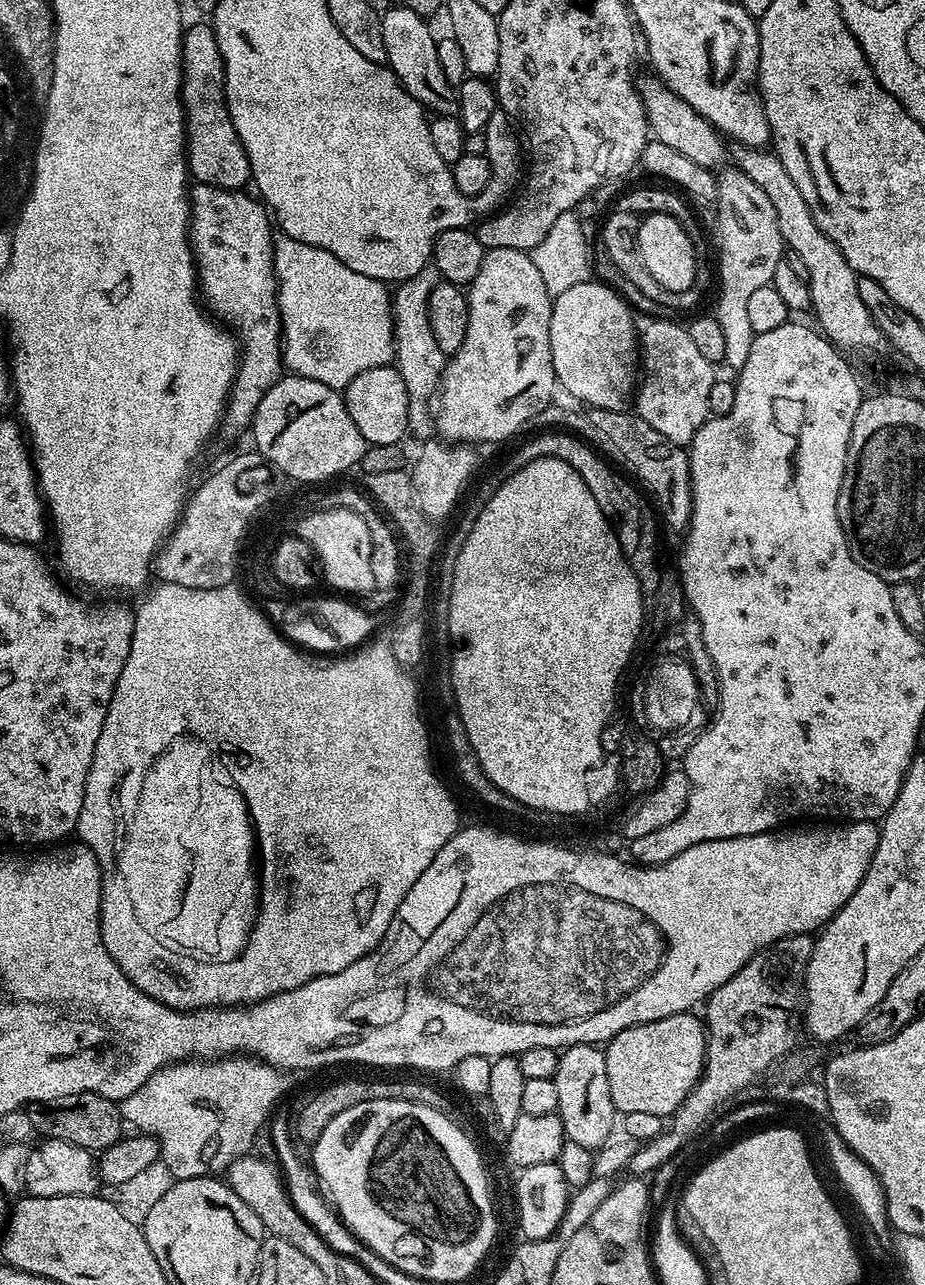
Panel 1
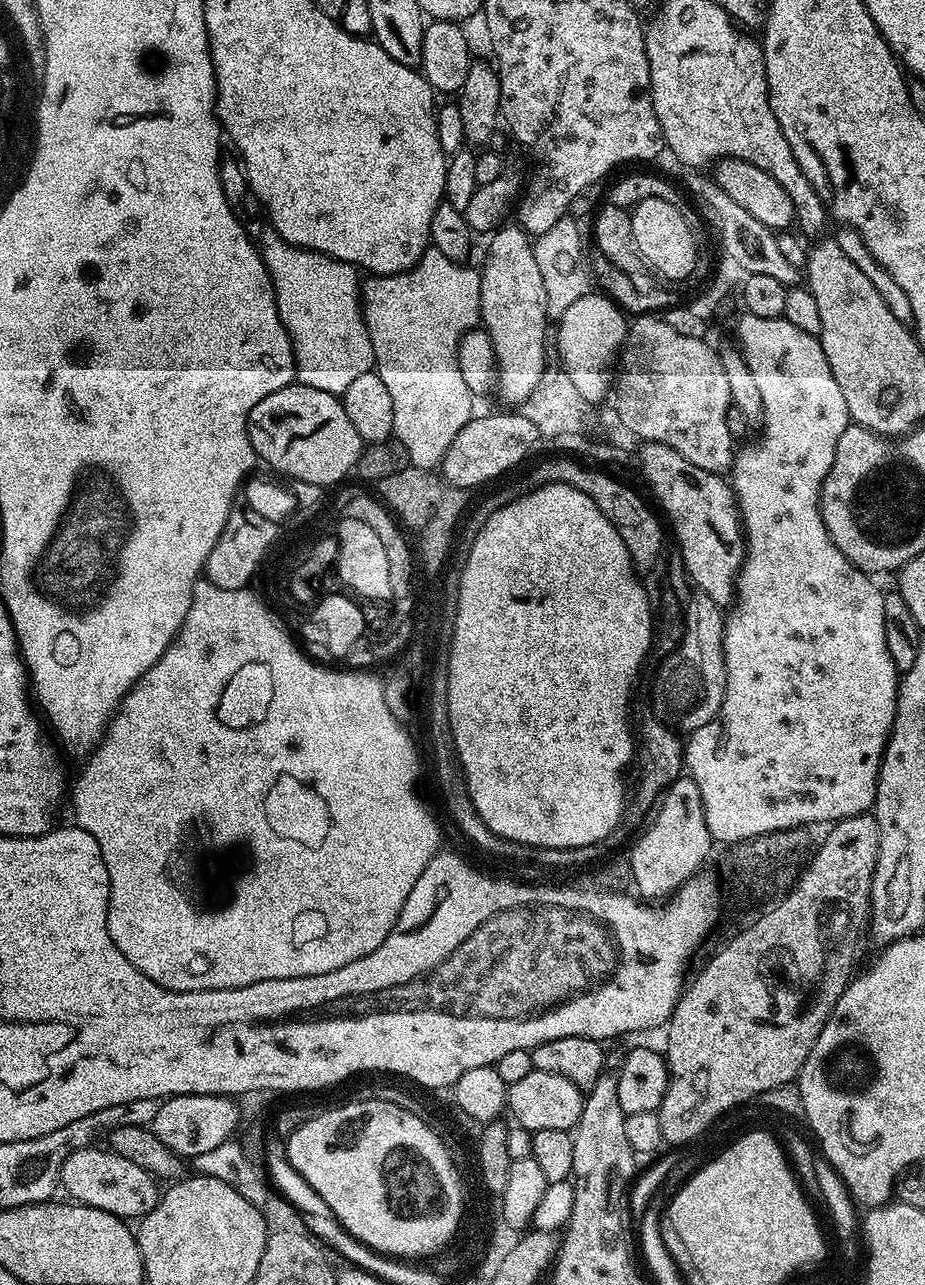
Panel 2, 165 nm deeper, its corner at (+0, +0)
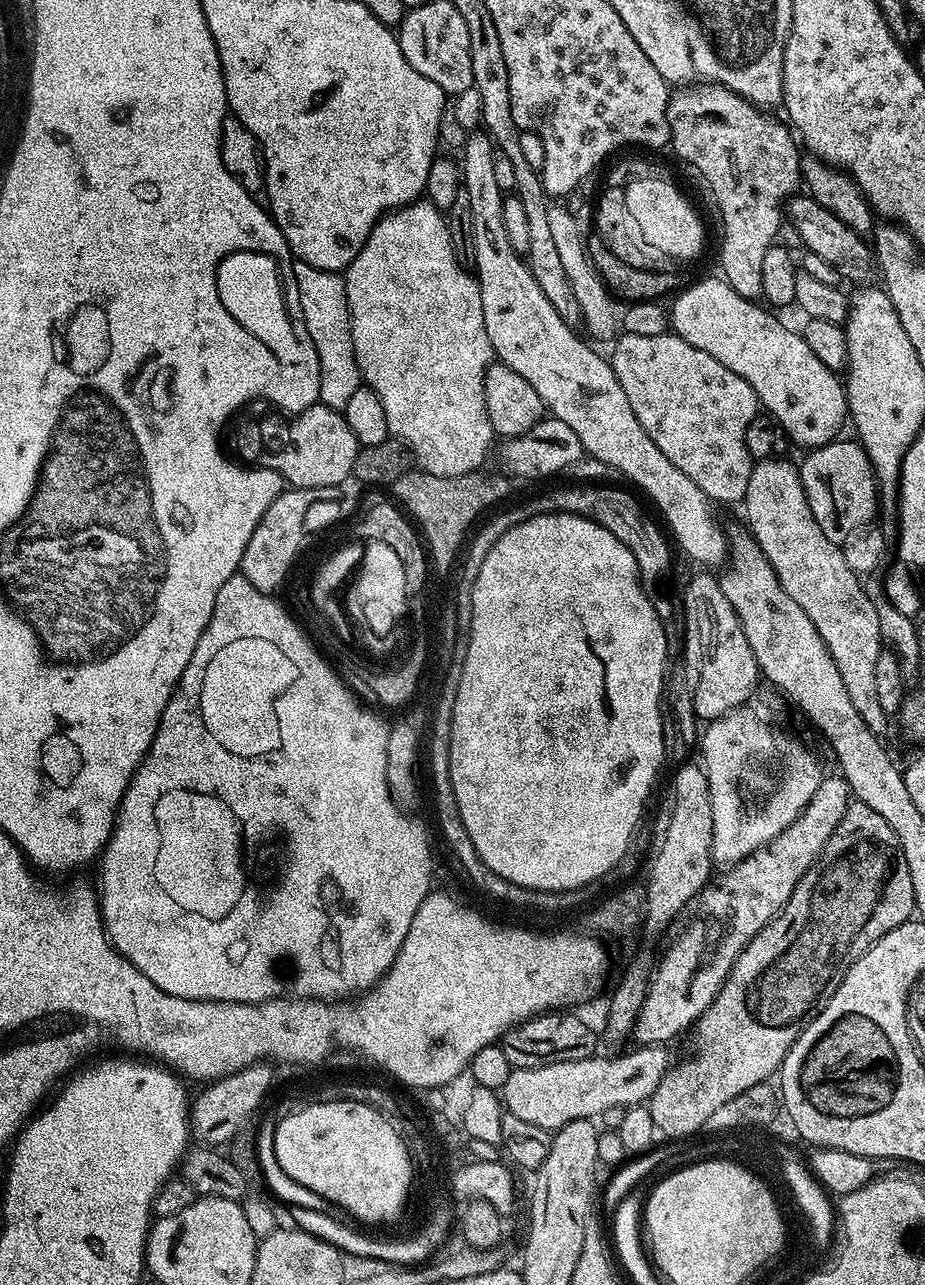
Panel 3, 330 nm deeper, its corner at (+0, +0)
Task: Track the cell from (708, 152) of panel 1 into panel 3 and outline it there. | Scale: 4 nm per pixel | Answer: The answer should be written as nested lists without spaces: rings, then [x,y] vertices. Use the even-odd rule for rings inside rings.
[[[793,195],[786,204],[786,220],[787,223],[788,220],[792,223],[793,230],[800,235],[801,242],[805,244],[803,247],[807,251],[818,254],[818,258],[830,262],[830,266],[834,266],[845,281],[864,282],[867,281],[864,279],[874,272],[874,253],[869,241],[854,230],[850,230],[850,226],[842,222],[842,218],[834,218],[834,214],[826,210],[826,206],[818,206],[818,202],[814,202],[812,196]]]

